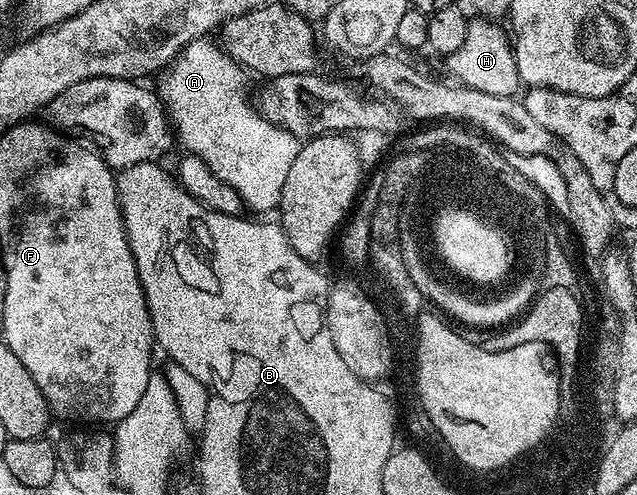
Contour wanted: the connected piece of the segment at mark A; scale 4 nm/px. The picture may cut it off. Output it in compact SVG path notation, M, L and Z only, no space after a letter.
M205 37L196 39L190 45L186 45L184 50L172 60L170 66L159 76L160 87L158 86L158 94L164 106L168 108L168 114L171 117L174 126L174 135L185 148L183 149L187 154L197 155L202 161L206 161L206 165L210 165L210 169L218 177L222 177L222 181L226 181L226 185L230 185L230 189L234 189L241 200L243 200L247 210L252 211L273 211L275 212L280 205L280 198L282 197L282 185L285 184L286 177L289 174L290 165L293 164L294 159L298 156L302 146L301 140L297 139L295 135L290 134L285 127L276 127L266 117L260 114L259 110L250 102L250 95L248 99L248 87L244 84L244 75L246 76L245 68L241 67L239 63L235 63L230 56L224 52L223 46L219 42L213 41L211 38Z

